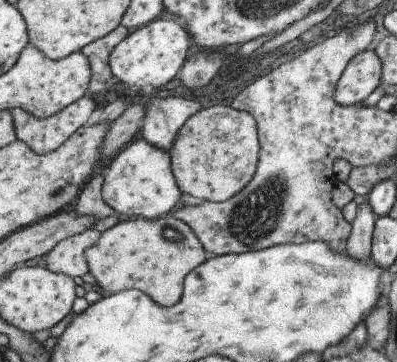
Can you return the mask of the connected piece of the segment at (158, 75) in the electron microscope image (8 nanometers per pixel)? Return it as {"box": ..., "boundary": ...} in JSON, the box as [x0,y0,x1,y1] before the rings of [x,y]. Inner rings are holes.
{"box":[107,17,190,93],"boundary":[[[170,17],[152,20],[136,28],[110,50],[107,66],[111,75],[122,81],[124,85],[139,93],[148,91],[153,87],[162,87],[176,75],[176,71],[185,62],[186,51],[190,45],[188,34],[176,19]]]}

